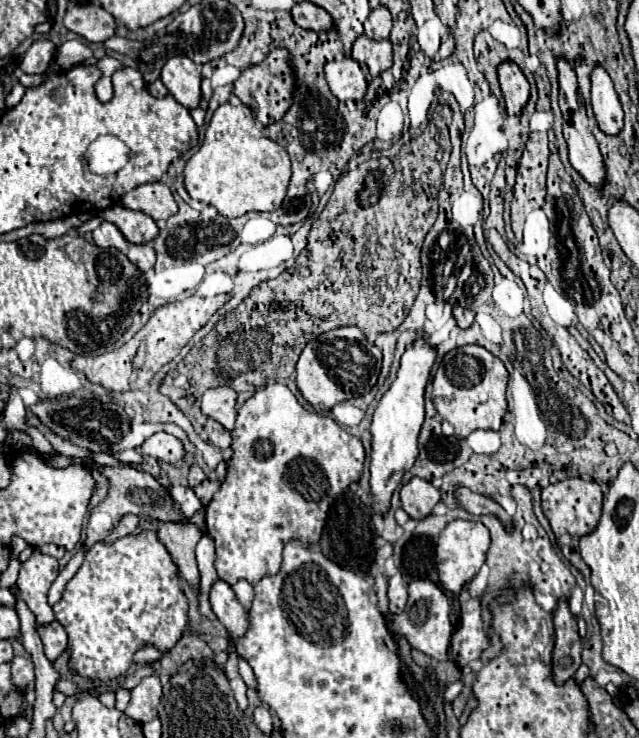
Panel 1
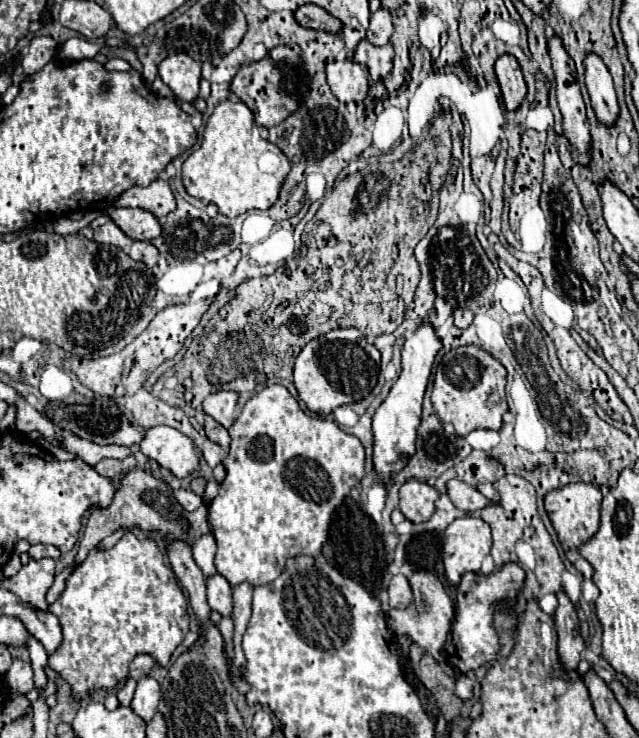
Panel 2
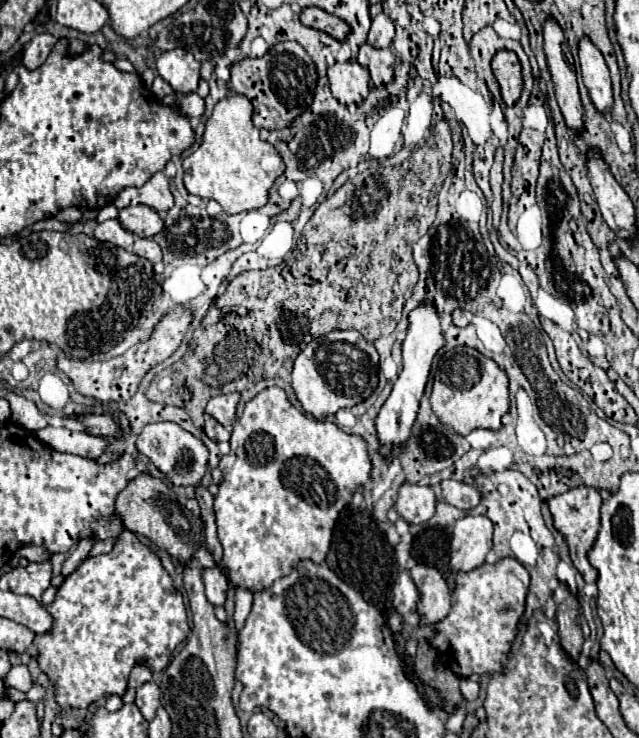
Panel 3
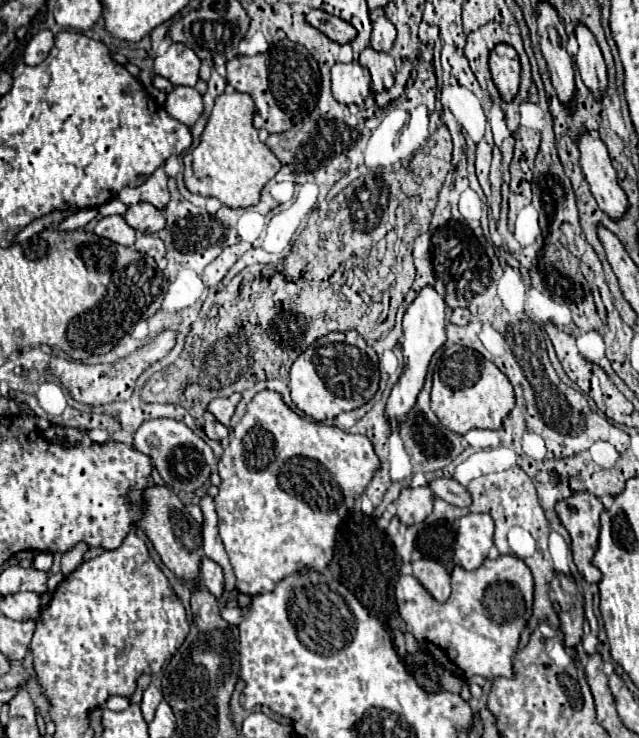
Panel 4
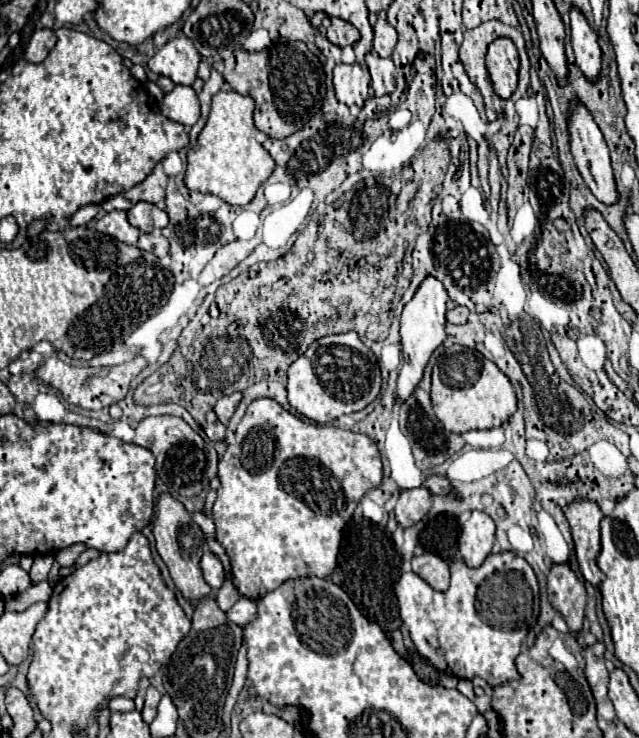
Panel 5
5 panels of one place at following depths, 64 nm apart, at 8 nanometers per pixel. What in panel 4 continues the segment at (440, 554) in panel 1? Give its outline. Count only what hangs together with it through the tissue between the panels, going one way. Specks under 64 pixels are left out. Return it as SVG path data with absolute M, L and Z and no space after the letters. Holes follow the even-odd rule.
M468 514L460 520L454 542L454 560L464 570L476 570L492 548L494 522L488 514Z

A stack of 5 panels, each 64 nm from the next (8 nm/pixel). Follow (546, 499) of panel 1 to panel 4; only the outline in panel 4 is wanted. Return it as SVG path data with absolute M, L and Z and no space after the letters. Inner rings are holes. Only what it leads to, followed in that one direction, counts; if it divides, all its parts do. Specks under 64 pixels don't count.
M576 492L564 500L556 502L556 514L562 526L568 530L572 538L572 556L578 572L586 582L596 584L602 574L592 566L592 556L598 544L600 530L600 512L604 510L598 496L590 492Z

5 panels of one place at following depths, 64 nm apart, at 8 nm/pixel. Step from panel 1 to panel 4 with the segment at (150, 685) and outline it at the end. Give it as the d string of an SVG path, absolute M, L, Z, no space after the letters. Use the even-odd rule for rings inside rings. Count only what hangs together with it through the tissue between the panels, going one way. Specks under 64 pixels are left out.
M150 684L150 686L144 690L142 702L140 702L140 708L142 708L142 714L144 714L144 720L146 720L146 722L152 722L154 712L156 712L156 708L158 708L160 702L162 702L162 692L160 692L154 684Z

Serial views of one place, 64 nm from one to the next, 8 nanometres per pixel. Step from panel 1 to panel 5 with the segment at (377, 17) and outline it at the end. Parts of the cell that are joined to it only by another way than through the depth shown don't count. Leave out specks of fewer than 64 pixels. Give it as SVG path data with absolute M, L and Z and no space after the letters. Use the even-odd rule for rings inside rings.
M380 14L378 20L376 20L376 24L374 24L374 50L376 50L382 58L386 58L386 56L392 54L394 46L396 46L396 30L394 30L394 26L386 20L386 16Z

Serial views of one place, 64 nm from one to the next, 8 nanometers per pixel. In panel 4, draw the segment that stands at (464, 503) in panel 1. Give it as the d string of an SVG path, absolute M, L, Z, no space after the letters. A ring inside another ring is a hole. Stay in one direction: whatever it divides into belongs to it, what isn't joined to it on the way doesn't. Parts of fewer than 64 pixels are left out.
M436 478L436 480L430 482L430 488L438 498L442 498L442 500L454 504L454 506L472 504L470 492L462 484L458 484L456 480L452 480L452 478Z

